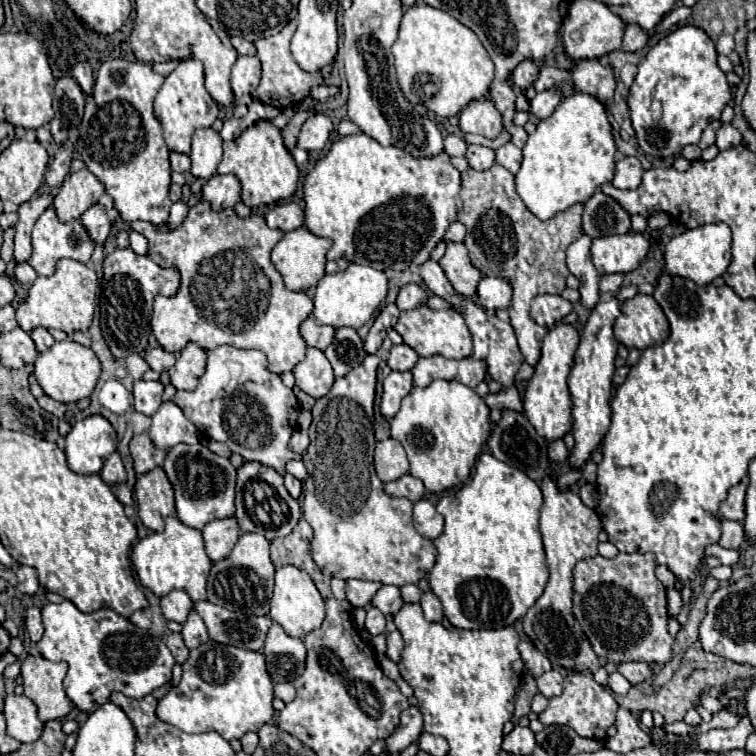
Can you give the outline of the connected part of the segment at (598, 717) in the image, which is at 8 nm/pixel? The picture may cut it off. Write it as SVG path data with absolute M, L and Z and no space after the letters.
M573 672L565 678L563 684L563 694L555 696L549 700L549 706L539 714L539 720L549 726L549 724L563 724L573 728L579 736L583 738L597 738L597 740L605 740L607 728L615 722L615 714L617 714L617 702L613 698L613 694L599 686L591 676L583 674L583 672Z

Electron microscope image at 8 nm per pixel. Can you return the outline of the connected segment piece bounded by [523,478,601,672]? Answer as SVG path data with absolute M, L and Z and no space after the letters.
M547 478L541 482L543 492L543 506L541 506L541 534L547 554L547 568L549 568L549 580L543 590L543 594L537 598L537 602L529 608L529 612L523 618L523 630L531 638L531 642L537 646L539 652L543 652L553 664L559 664L567 670L599 670L599 658L595 656L589 640L585 638L583 630L579 628L579 622L575 620L571 612L571 596L573 596L573 568L579 560L597 556L597 536L601 530L601 520L595 510L587 508L581 498L567 490L561 492L555 484L555 480Z

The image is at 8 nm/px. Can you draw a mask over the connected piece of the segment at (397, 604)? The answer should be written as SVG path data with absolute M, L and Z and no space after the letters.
M381 586L379 592L373 596L371 604L375 604L383 614L395 614L405 602L397 586Z

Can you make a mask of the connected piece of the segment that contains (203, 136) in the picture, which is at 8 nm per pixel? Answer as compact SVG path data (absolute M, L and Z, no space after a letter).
M199 128L193 134L191 150L191 174L195 178L209 180L217 174L217 166L223 154L223 140L213 128Z

